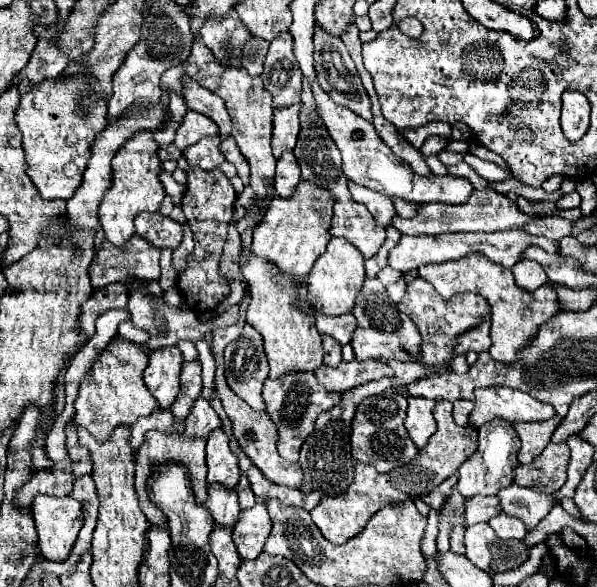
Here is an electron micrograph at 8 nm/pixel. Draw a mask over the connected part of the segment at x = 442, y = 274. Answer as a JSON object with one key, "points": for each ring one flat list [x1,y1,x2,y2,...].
{"points":[[475,253,463,259,421,267,419,277,429,281,441,297,451,297,461,291,475,291,487,299,491,307,491,339,493,339,489,353,495,361,503,363,515,361,517,351,531,341,531,337,537,333,537,327,559,311,557,295,549,283,533,293,523,291,515,285,511,269,507,275,507,267,499,267,499,263,491,263,491,259,483,259,483,255]]}

